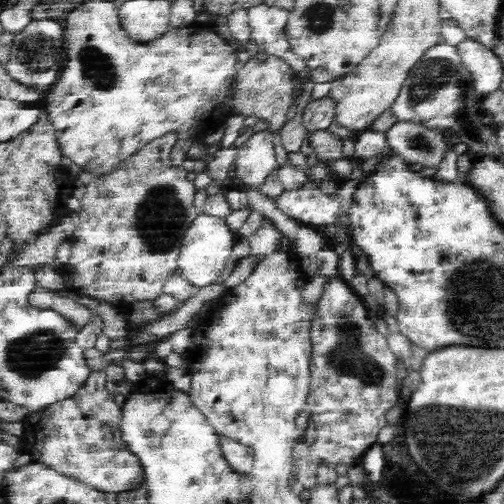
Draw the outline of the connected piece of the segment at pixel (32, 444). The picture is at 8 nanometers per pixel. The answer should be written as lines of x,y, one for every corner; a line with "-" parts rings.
104,361
99,367
89,369
86,380
70,398
63,398
46,408
29,412
22,420
24,432
21,438
24,450
32,456
34,463
41,462
58,474
103,493
117,493
132,488
136,483
142,483
142,480
138,459
127,449
121,437
121,408
116,405
115,393
106,388
108,366
108,361

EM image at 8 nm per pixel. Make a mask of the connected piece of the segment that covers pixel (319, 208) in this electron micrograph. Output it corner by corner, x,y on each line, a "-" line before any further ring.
371,171
364,172
359,179
341,182
341,188
338,190
338,194
334,194
334,196
325,194
314,179
306,179
298,188
294,188
294,190
284,190
284,192
280,192
278,196
274,197
274,208
280,210
286,218
298,223
312,226
336,225
338,224
337,218
339,214
348,212
353,201
353,196
356,190
358,190
358,186
369,176
371,176

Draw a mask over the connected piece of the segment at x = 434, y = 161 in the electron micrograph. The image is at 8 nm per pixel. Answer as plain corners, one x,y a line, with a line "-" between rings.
397,122
385,134
387,145
396,155
406,163
420,164
425,168
436,168
451,147
442,130
422,124

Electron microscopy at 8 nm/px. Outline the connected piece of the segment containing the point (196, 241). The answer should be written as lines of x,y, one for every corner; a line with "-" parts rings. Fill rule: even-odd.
202,212
186,230
177,258
177,273
197,289
208,286
220,278
220,274
230,259
236,234
229,231
225,219
214,218

